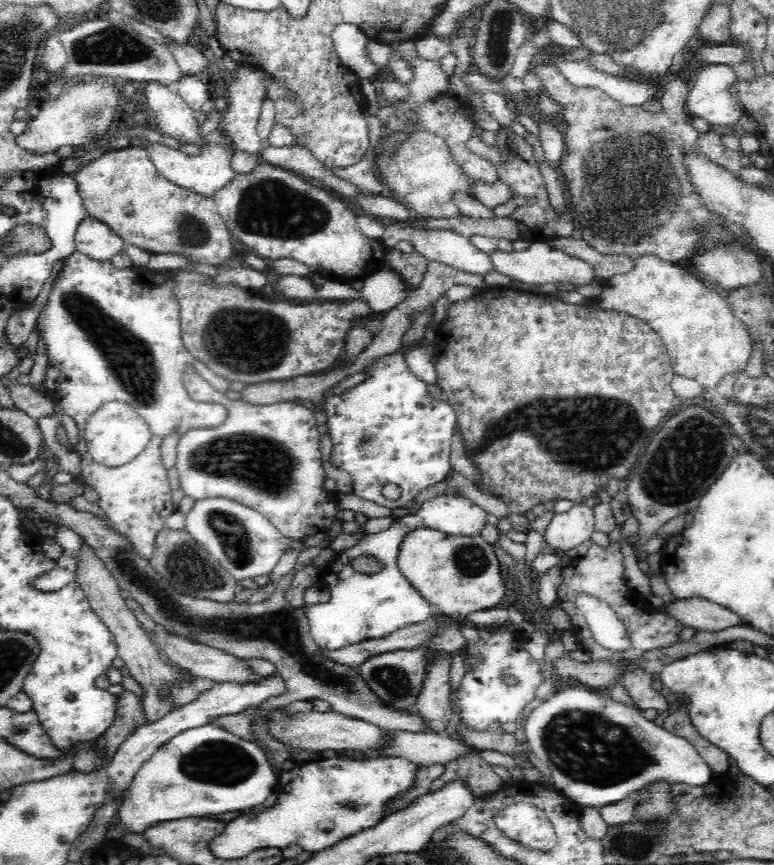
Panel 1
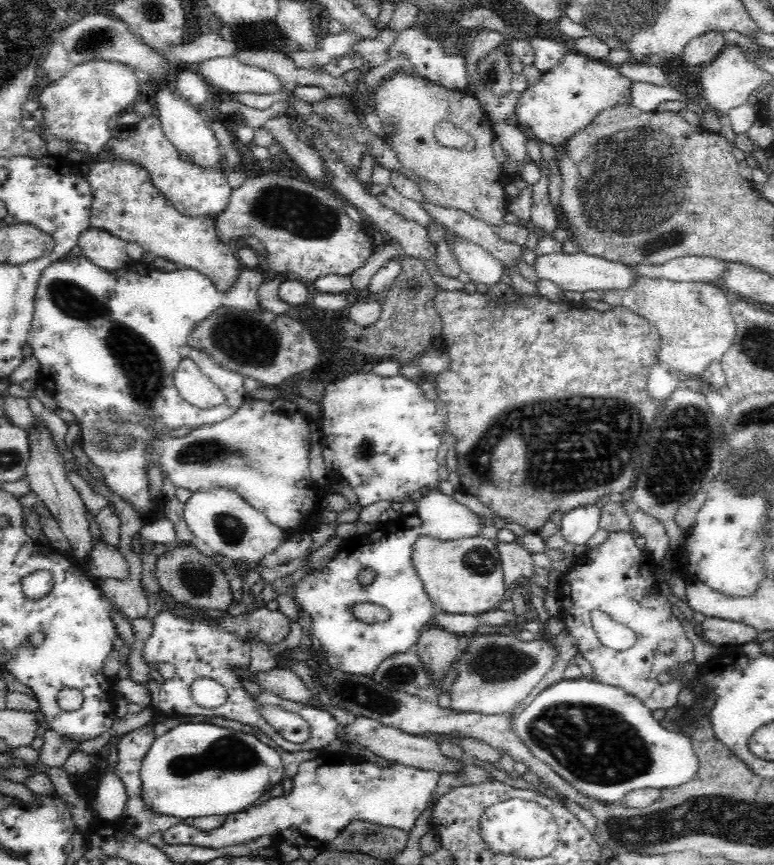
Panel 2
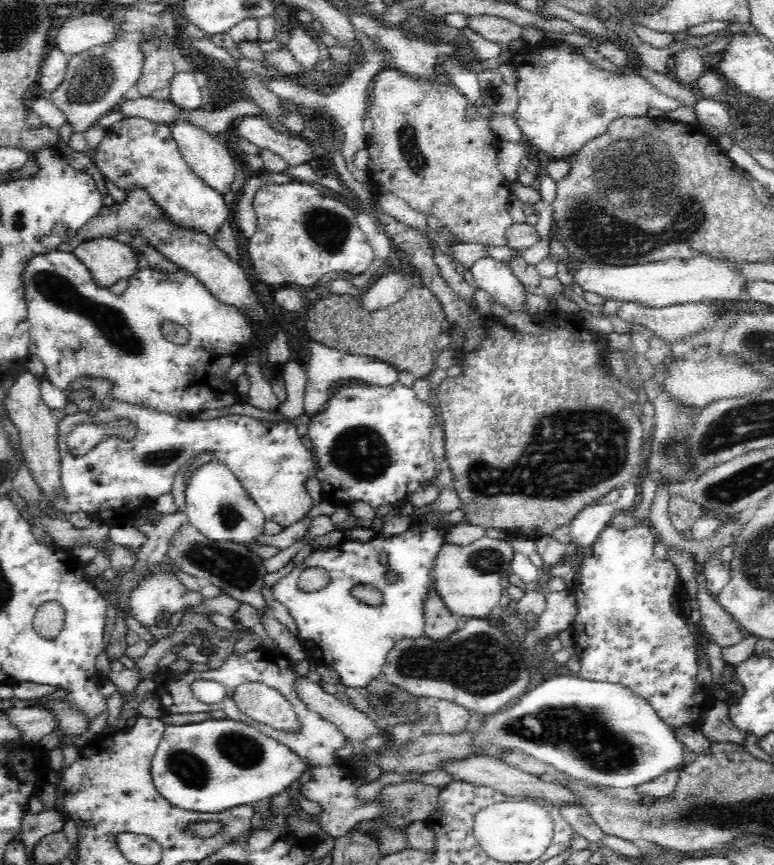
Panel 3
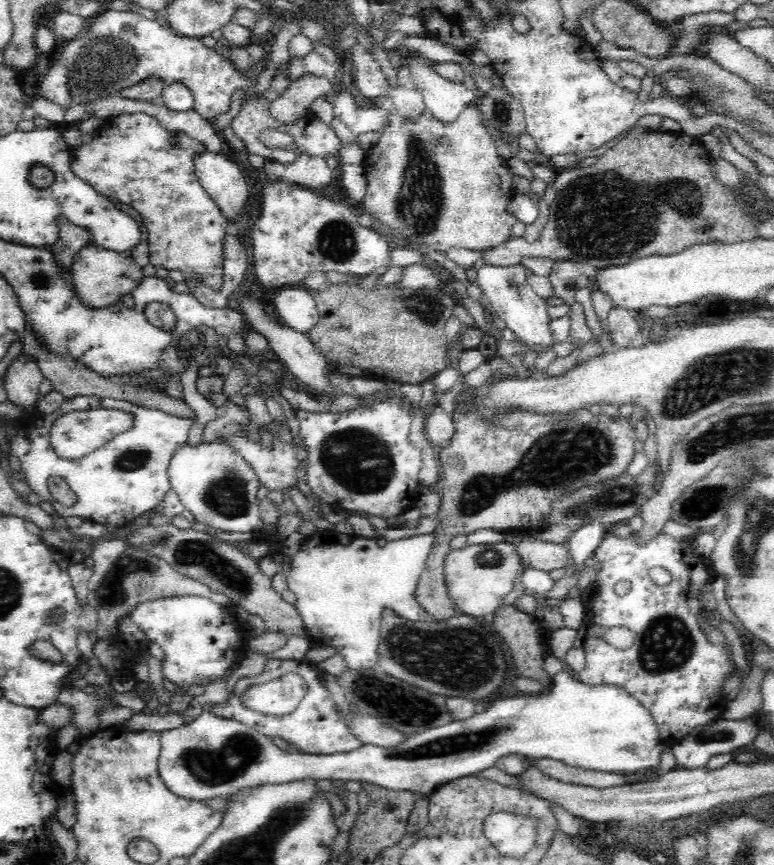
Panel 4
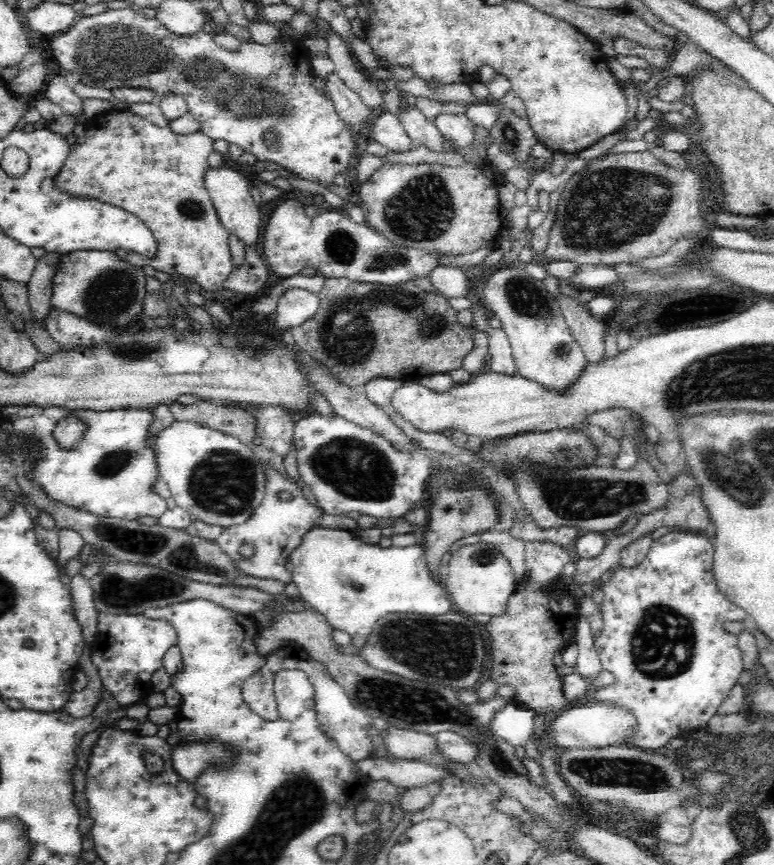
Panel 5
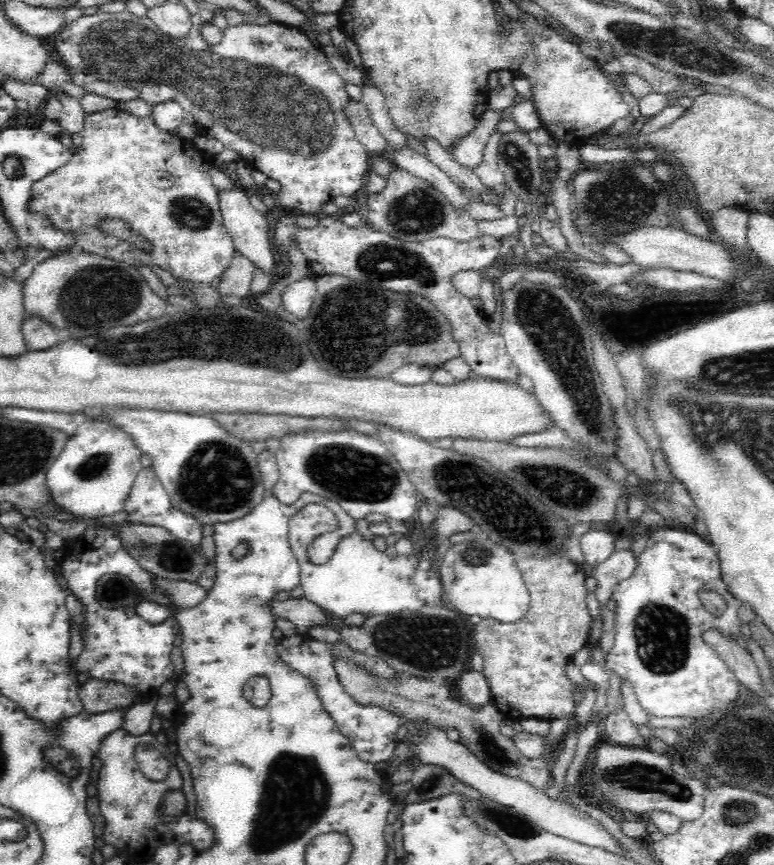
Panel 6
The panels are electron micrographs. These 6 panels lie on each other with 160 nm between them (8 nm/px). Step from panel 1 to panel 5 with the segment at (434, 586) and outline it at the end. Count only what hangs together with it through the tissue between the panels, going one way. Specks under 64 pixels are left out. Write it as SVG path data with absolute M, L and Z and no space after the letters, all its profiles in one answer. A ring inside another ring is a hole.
M483 541L453 551L445 568L443 584L458 610L466 614L486 614L491 617L500 617L507 612L509 598L516 591L509 560L493 544Z

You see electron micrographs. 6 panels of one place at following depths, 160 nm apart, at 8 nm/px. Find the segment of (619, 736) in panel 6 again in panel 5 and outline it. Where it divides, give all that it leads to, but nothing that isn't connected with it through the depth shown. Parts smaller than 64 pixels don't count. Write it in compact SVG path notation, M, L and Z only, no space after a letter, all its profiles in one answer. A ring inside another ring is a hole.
M672 531L654 540L650 552L640 564L636 564L632 568L618 566L609 580L603 584L604 601L598 618L603 619L604 630L600 632L598 638L594 638L593 642L601 662L601 670L612 673L614 683L597 688L594 692L594 698L597 698L598 701L615 702L615 704L633 712L633 716L637 720L637 729L632 739L634 739L634 746L640 747L640 750L646 750L647 752L662 751L671 738L684 737L691 739L694 732L704 729L710 718L717 714L718 706L728 698L730 690L739 683L739 678L743 674L742 656L740 655L738 640L736 640L736 636L726 634L722 630L722 624L724 622L741 622L747 614L742 610L742 607L735 606L726 600L726 597L717 587L717 580L713 573L712 554L714 554L714 545L710 543L708 537L704 535L696 536L696 533L688 531Z

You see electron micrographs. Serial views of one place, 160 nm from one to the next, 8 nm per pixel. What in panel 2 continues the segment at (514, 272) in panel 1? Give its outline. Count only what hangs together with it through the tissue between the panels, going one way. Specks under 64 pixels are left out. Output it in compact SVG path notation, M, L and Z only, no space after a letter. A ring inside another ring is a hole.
M553 252L537 254L532 264L536 276L540 280L548 281L560 288L562 291L586 292L586 290L625 290L636 280L637 276L627 265L611 262L599 256L592 256L585 252L576 254L564 254Z

